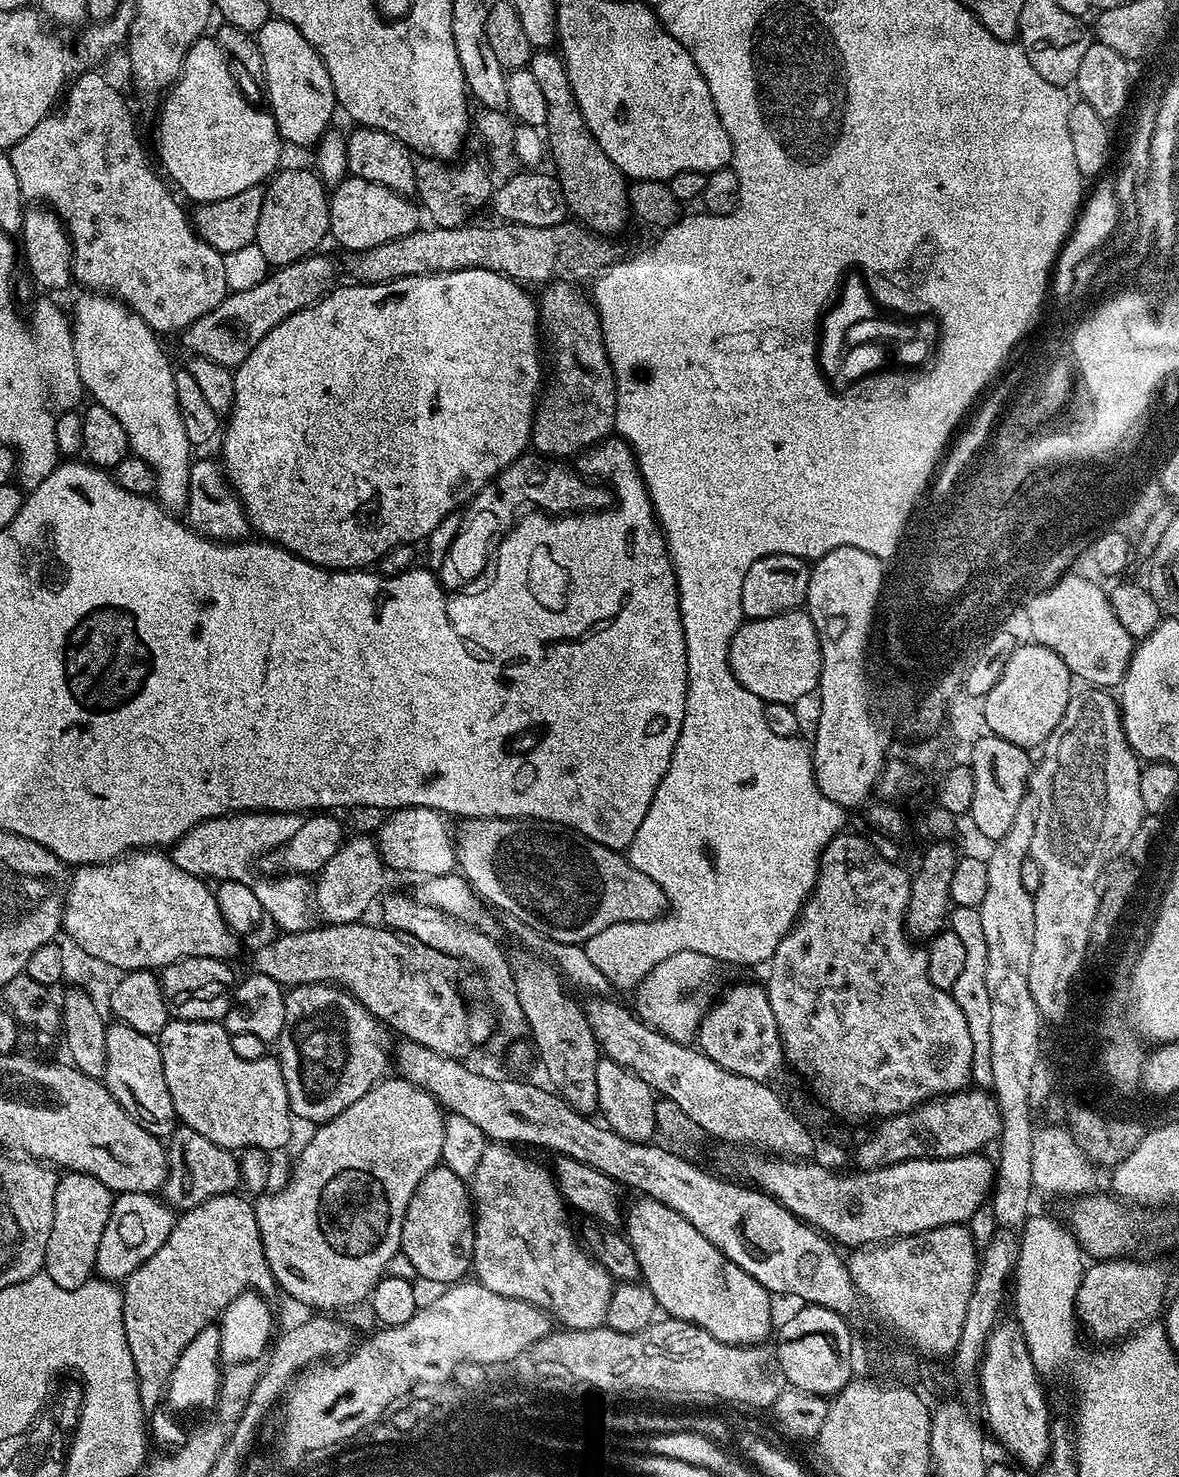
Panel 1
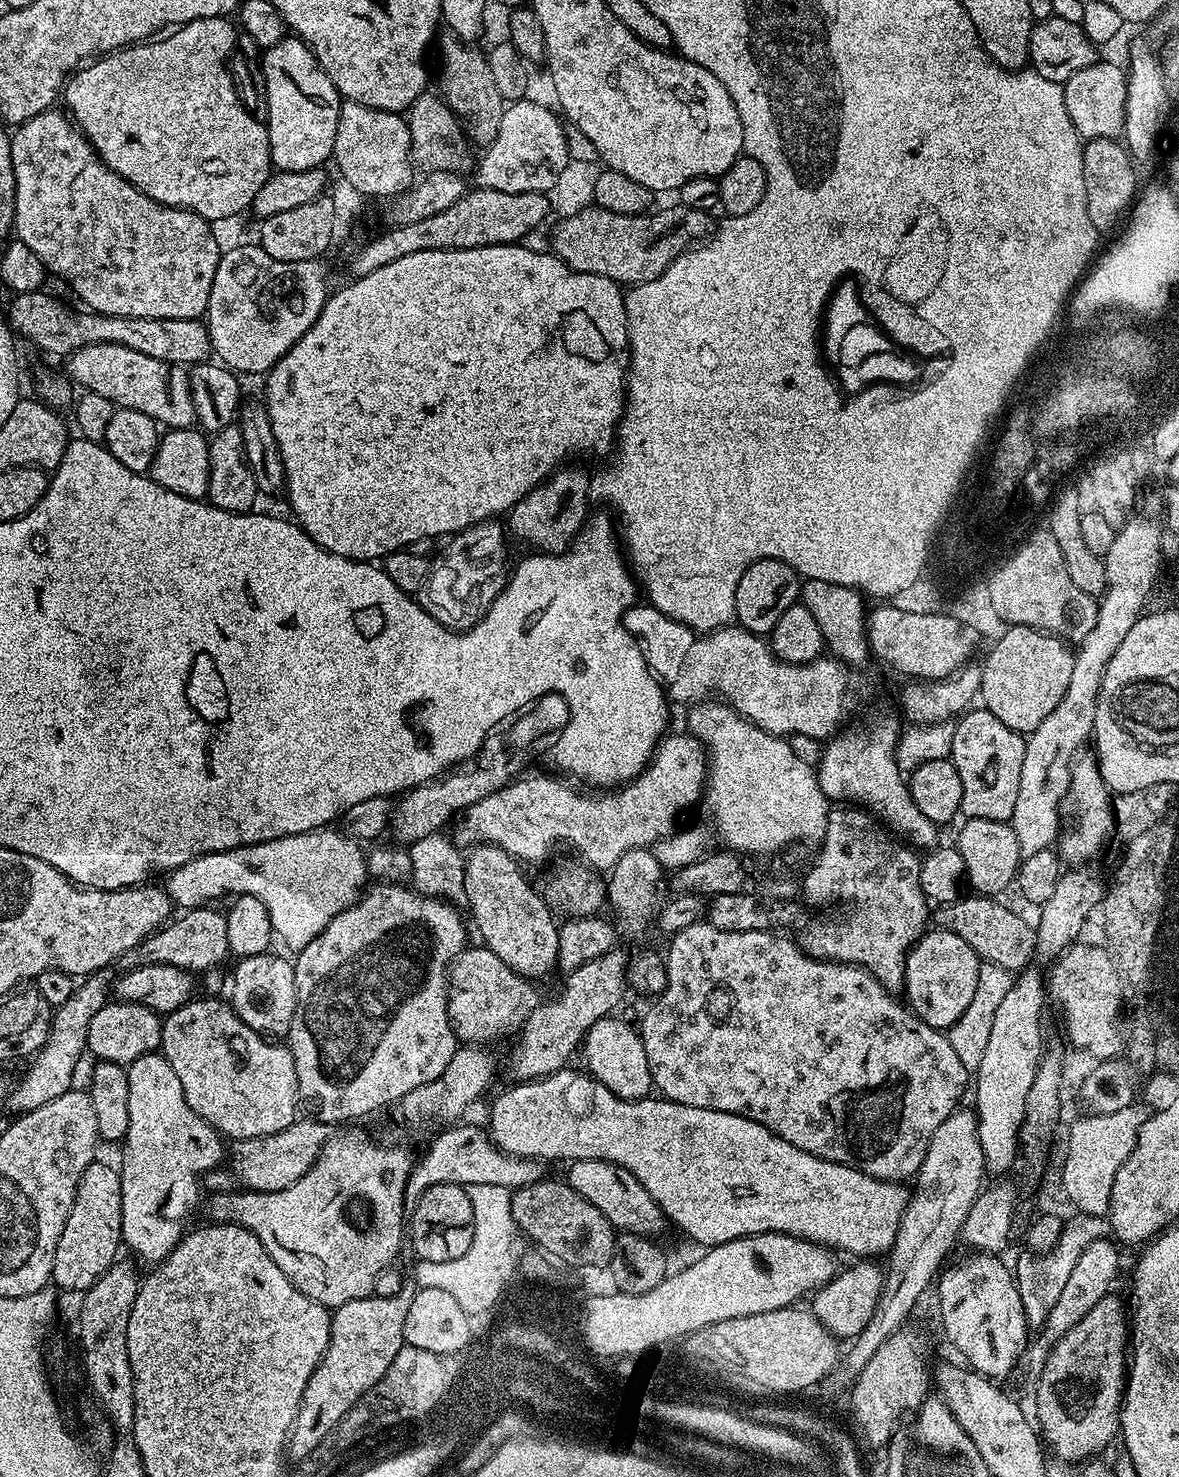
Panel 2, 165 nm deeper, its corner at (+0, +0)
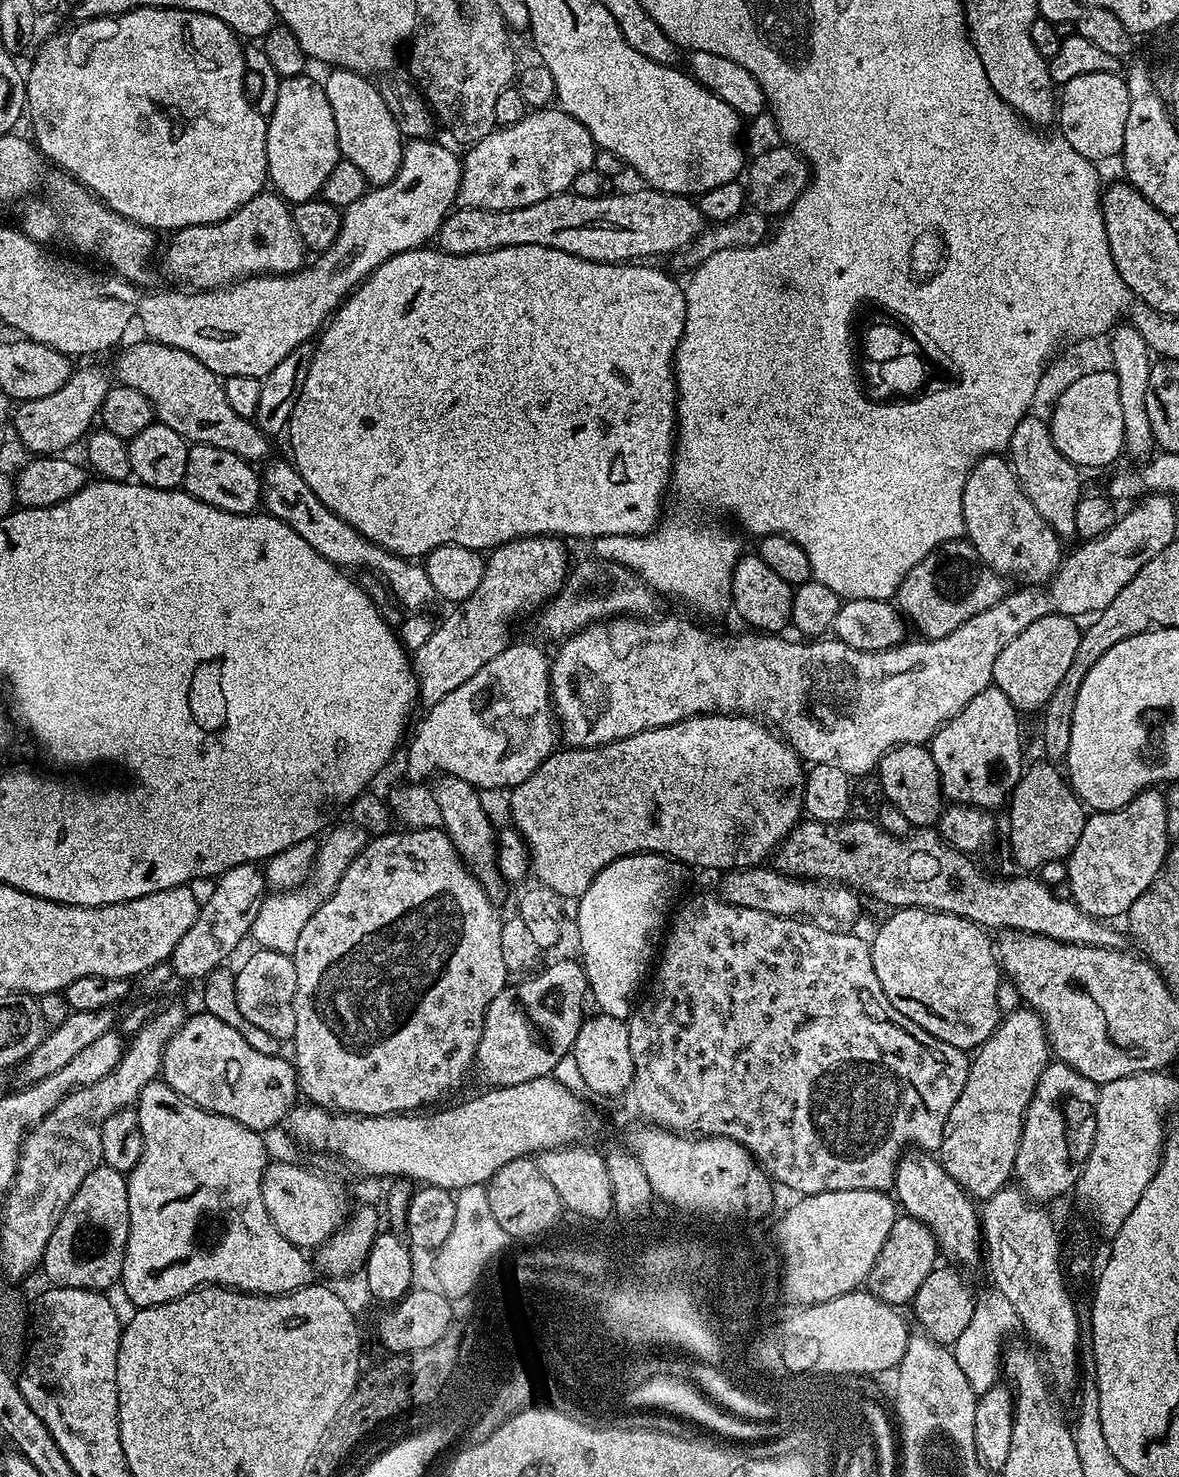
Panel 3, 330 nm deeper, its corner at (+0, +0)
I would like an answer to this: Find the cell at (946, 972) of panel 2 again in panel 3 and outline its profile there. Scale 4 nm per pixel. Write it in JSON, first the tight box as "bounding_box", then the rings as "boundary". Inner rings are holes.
{"bounding_box":[870,908,1002,1050],"boundary":[[[898,908],[888,915],[892,916],[886,917],[884,925],[877,930],[876,937],[871,937],[870,947],[872,961],[874,962],[874,974],[878,974],[878,982],[882,982],[882,990],[886,990],[886,998],[890,998],[890,1006],[894,1006],[894,1010],[898,1010],[898,1014],[902,1014],[910,1022],[922,1026],[922,1030],[926,1030],[926,1034],[930,1034],[942,1042],[950,1042],[950,1046],[975,1050],[980,1045],[985,1044],[1002,1018],[998,1006],[998,988],[1002,981],[1002,969],[998,953],[994,947],[993,937],[988,937],[991,935],[981,925],[974,923],[973,920],[967,920],[961,916],[946,914],[945,912],[932,912],[929,908]]]}

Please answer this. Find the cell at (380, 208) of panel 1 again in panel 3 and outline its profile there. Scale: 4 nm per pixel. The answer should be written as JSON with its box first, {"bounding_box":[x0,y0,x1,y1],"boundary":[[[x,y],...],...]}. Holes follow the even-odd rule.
{"bounding_box":[456,106,597,210],"boundary":[[[545,106],[529,111],[518,122],[486,134],[486,138],[465,151],[468,153],[463,153],[456,204],[462,208],[482,210],[514,210],[522,206],[534,206],[534,202],[542,202],[542,198],[569,191],[574,178],[578,178],[582,170],[593,167],[597,151],[590,130],[586,130],[582,122],[578,122],[559,107]]]}

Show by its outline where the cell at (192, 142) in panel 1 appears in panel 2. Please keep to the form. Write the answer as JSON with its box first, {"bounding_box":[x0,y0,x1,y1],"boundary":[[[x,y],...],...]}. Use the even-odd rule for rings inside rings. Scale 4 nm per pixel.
{"bounding_box":[62,16,274,222],"boundary":[[[211,16],[179,25],[175,30],[164,35],[101,55],[99,58],[85,63],[83,67],[69,75],[62,89],[62,104],[63,100],[65,104],[63,107],[72,123],[92,143],[92,148],[99,154],[101,162],[110,170],[117,172],[122,178],[126,178],[126,182],[130,182],[135,188],[142,190],[142,194],[157,200],[159,204],[168,204],[172,208],[185,208],[198,213],[203,220],[209,222],[228,220],[231,216],[238,215],[239,212],[247,213],[254,202],[254,194],[258,194],[258,190],[262,190],[262,182],[266,182],[268,177],[272,175],[274,165],[265,121],[254,119],[245,110],[238,98],[236,88],[232,85],[230,57],[236,46],[237,25],[231,19],[223,16]]]}

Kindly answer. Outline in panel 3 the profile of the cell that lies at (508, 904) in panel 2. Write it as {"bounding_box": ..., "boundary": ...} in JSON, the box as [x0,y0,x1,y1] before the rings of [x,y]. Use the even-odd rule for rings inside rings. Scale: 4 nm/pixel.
{"bounding_box":[430,775,502,897],"boundary":[[[437,775],[431,781],[430,787],[436,802],[438,802],[441,814],[442,830],[450,838],[450,842],[458,850],[458,854],[464,859],[464,863],[471,868],[474,875],[479,878],[488,895],[499,897],[502,877],[500,867],[496,865],[496,841],[497,829],[492,829],[492,820],[480,801],[481,793],[475,784],[466,782],[457,776]]]}

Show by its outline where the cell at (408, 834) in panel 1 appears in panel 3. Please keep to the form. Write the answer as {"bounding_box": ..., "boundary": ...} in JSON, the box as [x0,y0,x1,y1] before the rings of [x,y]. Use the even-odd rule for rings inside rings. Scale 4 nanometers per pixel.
{"bounding_box":[510,714,806,898],"boundary":[[[709,714],[707,716],[690,716],[686,720],[679,720],[676,724],[670,726],[662,726],[661,728],[645,728],[643,732],[634,734],[630,738],[622,738],[615,740],[609,744],[599,744],[597,748],[569,748],[565,747],[563,750],[557,750],[551,756],[547,756],[542,762],[542,766],[538,766],[538,770],[534,770],[534,774],[530,774],[530,778],[526,778],[526,782],[522,782],[518,787],[511,789],[510,796],[512,796],[512,820],[520,837],[523,838],[524,843],[528,846],[528,855],[530,857],[530,872],[534,877],[537,876],[539,883],[545,888],[549,888],[563,898],[579,898],[583,892],[590,886],[590,882],[594,882],[596,875],[601,872],[606,866],[610,866],[610,862],[614,862],[623,856],[635,856],[637,854],[659,854],[662,856],[670,856],[673,860],[685,865],[691,866],[693,864],[696,868],[720,868],[719,870],[731,870],[733,868],[755,868],[763,865],[764,860],[773,855],[780,844],[790,834],[790,830],[796,827],[802,819],[804,812],[804,778],[806,775],[805,765],[802,763],[800,755],[794,751],[783,736],[777,734],[767,723],[761,722],[759,719],[753,718],[748,714]]]}

